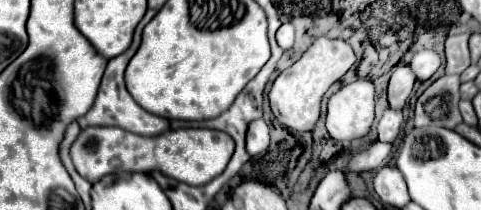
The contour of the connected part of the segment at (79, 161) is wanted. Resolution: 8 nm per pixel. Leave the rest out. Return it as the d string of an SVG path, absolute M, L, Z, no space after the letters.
M87 127L75 139L71 147L71 159L81 177L91 183L97 183L101 177L119 171L159 171L165 177L177 179L187 185L205 185L215 179L227 167L233 155L235 143L223 131L213 129L177 129L165 131L165 135L143 137L127 133L119 127Z

